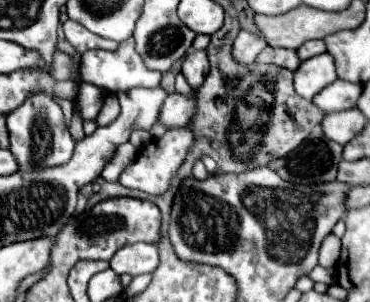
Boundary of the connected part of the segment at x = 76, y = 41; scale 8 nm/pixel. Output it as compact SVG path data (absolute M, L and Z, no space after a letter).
M69 19L67 23L63 23L63 31L69 33L69 43L80 54L89 49L117 49L115 41L103 39L95 33L87 33L87 29L83 29L83 25L79 25L77 21Z

